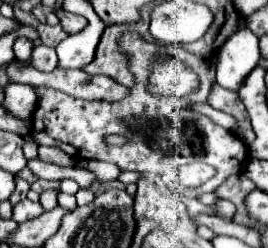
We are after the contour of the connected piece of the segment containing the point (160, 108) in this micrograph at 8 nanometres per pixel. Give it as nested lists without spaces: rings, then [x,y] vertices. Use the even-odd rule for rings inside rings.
[[[123,34],[121,38],[121,46],[129,52],[129,66],[131,66],[131,72],[135,74],[135,78],[139,82],[135,82],[135,86],[131,88],[131,96],[127,96],[125,100],[121,102],[91,102],[91,100],[77,100],[69,94],[63,94],[59,90],[53,90],[53,88],[43,88],[39,86],[37,88],[37,96],[39,96],[39,104],[37,104],[37,110],[33,114],[33,140],[37,144],[47,144],[47,146],[57,146],[61,148],[63,152],[67,152],[69,156],[73,158],[93,158],[93,160],[105,160],[105,162],[113,162],[117,164],[121,170],[135,170],[135,172],[153,172],[153,174],[159,174],[163,178],[167,178],[167,182],[177,182],[177,168],[179,164],[187,164],[187,162],[205,162],[209,166],[215,168],[215,176],[207,182],[207,184],[201,184],[199,188],[183,188],[183,186],[171,186],[177,194],[181,196],[187,196],[187,198],[195,198],[197,194],[201,192],[213,192],[221,182],[225,182],[231,174],[239,174],[243,170],[243,164],[249,156],[247,152],[247,146],[231,132],[231,130],[225,130],[223,126],[217,126],[215,122],[211,122],[209,118],[205,116],[199,116],[199,114],[193,114],[189,110],[183,108],[183,102],[163,102],[159,96],[153,96],[149,90],[147,90],[147,68],[151,66],[151,58],[153,54],[165,54],[169,58],[177,58],[181,62],[185,62],[191,70],[195,68],[195,74],[199,78],[199,88],[197,90],[209,90],[211,88],[211,82],[215,82],[215,66],[217,66],[217,56],[211,58],[211,62],[203,62],[201,58],[195,58],[193,54],[189,54],[187,50],[179,48],[179,46],[153,46],[145,40],[141,40],[137,34]],[[105,134],[121,134],[129,140],[129,144],[121,146],[121,148],[111,148],[111,146],[105,146],[103,144],[103,136]]]

